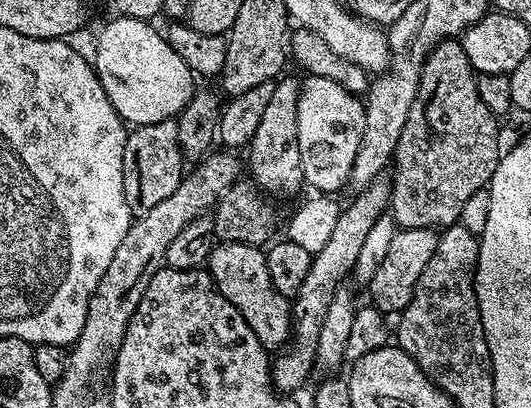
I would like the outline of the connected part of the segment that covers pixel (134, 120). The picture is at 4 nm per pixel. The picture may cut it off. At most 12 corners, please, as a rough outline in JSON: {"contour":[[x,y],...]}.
{"contour":[[114,19],[93,56],[131,126],[175,120],[195,73],[146,20]]}

